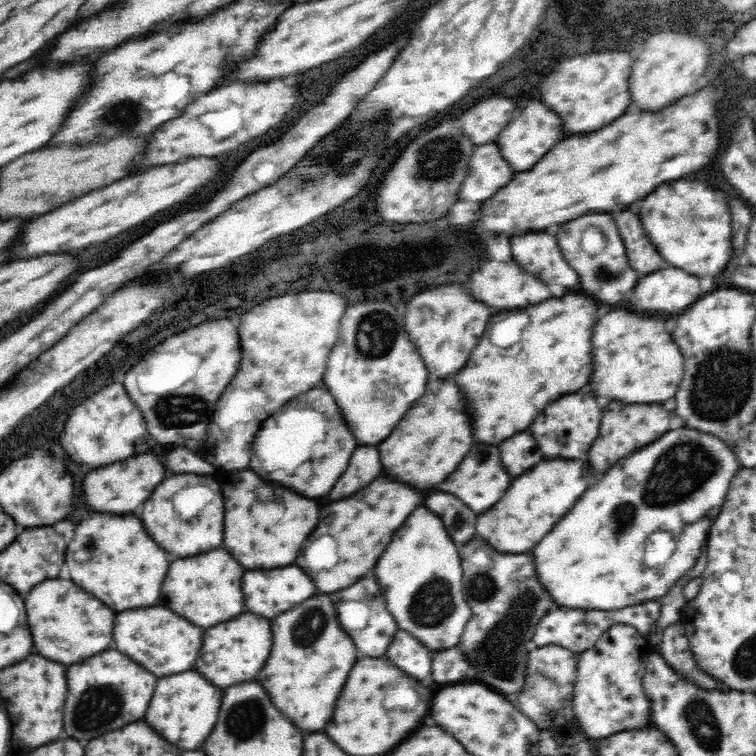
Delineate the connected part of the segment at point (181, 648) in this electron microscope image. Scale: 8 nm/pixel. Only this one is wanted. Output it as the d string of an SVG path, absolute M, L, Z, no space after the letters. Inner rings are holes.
M140 608L122 612L114 622L116 650L126 654L136 664L144 666L154 676L172 676L192 670L202 646L202 634L202 628L192 626L166 608Z

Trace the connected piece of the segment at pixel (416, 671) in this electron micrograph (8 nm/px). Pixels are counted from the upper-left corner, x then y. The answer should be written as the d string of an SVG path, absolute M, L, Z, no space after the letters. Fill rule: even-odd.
M394 633L386 652L382 655L392 662L392 666L400 668L408 676L416 680L424 680L430 676L432 652L420 644L410 633Z

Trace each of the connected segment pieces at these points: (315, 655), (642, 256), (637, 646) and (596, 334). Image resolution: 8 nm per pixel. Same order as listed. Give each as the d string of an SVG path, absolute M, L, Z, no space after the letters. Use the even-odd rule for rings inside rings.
M316 596L310 598L296 608L276 616L272 620L272 652L264 664L264 668L258 672L254 682L260 682L260 686L268 692L270 700L296 728L302 732L318 732L324 730L326 724L332 718L334 706L338 702L338 696L346 684L350 668L356 664L356 648L354 642L340 630L338 619L330 596Z
M628 210L612 214L615 218L617 229L625 246L629 267L642 276L650 275L656 270L670 268L652 248L638 214L631 214Z
M614 625L600 636L594 648L578 654L574 722L586 736L604 738L622 730L640 730L652 724L649 697L642 680L648 657L653 653L646 636L634 627Z
M616 310L610 312L606 316L602 316L596 324L594 324L594 332L592 332L592 376L588 380L588 388L594 396L598 398L606 398L608 402L622 402L622 404L664 404L666 400L670 400L676 390L678 390L680 381L682 380L682 372L684 372L684 359L680 349L674 345L670 330L664 330L664 322L656 320L656 318L642 318L642 314L630 314L624 310Z

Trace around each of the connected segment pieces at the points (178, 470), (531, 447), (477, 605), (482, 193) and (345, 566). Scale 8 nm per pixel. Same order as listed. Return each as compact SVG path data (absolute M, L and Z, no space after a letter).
M175 446L172 450L165 452L159 458L169 474L208 474L212 472L210 464L204 459L195 456L189 448Z
M520 434L520 436L514 436L506 442L502 442L500 454L502 454L504 468L512 476L522 476L530 468L534 468L538 462L542 462L542 454L540 454L538 446L534 444L534 438L528 434Z
M476 536L459 546L459 557L463 570L463 597L470 607L471 617L466 623L458 647L462 650L468 666L474 668L476 680L484 682L492 690L498 690L500 694L518 696L525 690L524 682L529 667L530 652L526 650L526 642L532 640L538 622L546 616L548 608L552 608L552 599L537 581L530 553L500 554L485 540Z
M495 143L475 147L466 178L457 192L457 200L484 202L514 178L510 165L501 157Z
M380 478L374 480L370 486L366 486L362 492L354 494L352 498L348 498L344 502L330 504L326 514L332 514L332 518L334 518L332 524L328 524L324 528L324 514L322 514L318 518L314 534L310 534L310 542L318 540L324 534L334 536L334 540L340 546L342 562L332 572L322 572L322 574L312 578L312 582L316 582L316 590L320 594L332 594L332 592L344 590L344 588L356 584L360 578L364 578L364 574L368 574L368 570L374 568L376 560L380 558L380 554L388 546L394 532L402 526L406 516L418 504L422 504L422 496L418 492L414 492L402 484L394 484L388 480L384 482Z

